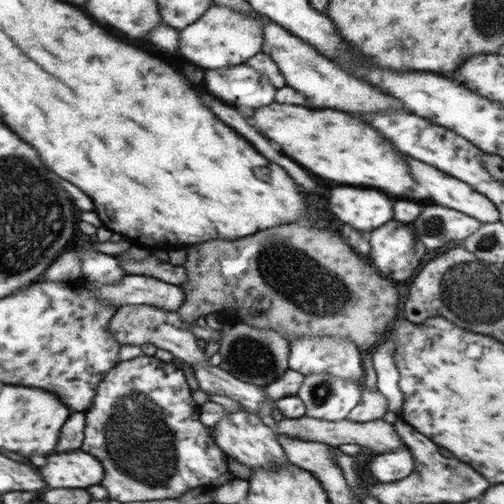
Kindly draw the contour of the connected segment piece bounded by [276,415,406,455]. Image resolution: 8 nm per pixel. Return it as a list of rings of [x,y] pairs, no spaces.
[[[305,415],[296,419],[281,419],[277,422],[276,432],[278,434],[287,434],[291,438],[301,438],[301,440],[327,442],[327,444],[335,447],[341,446],[341,444],[358,444],[359,446],[371,449],[377,455],[393,452],[406,446],[405,444],[401,444],[401,438],[397,436],[393,425],[382,419],[367,422],[353,422],[348,418],[342,421],[328,421]]]

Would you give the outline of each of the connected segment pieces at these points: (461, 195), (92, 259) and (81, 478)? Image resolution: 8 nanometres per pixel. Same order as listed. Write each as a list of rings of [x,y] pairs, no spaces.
[[[411,158],[411,176],[415,176],[415,180],[419,180],[423,188],[427,188],[429,198],[441,206],[466,213],[481,223],[501,220],[498,207],[489,198],[478,190],[469,188],[465,182],[431,168],[429,164]]]
[[[89,250],[81,256],[83,260],[83,276],[98,284],[119,284],[125,280],[127,271],[121,267],[116,255],[103,254]]]
[[[77,450],[71,454],[49,456],[49,464],[43,468],[43,478],[51,488],[89,488],[101,484],[105,470],[95,456]]]

